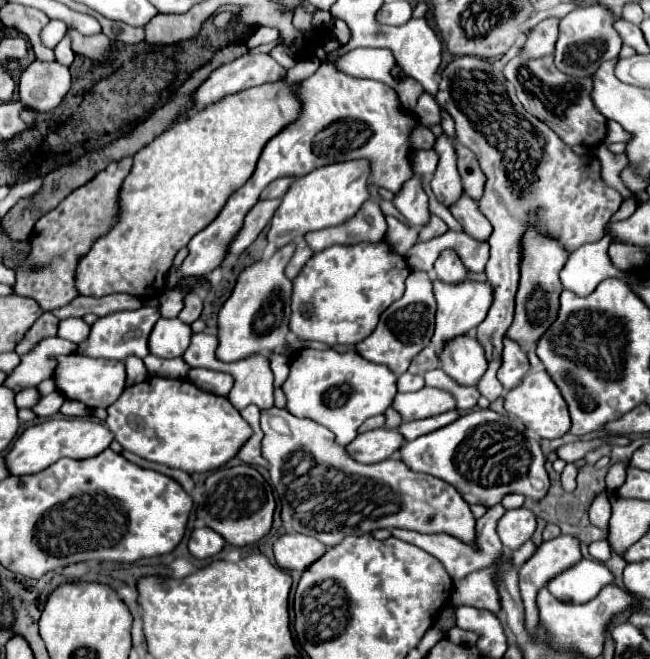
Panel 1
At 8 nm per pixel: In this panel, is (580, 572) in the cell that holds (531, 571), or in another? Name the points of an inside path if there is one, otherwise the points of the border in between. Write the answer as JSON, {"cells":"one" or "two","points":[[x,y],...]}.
{"cells":"two","points":[[547,588],[551,579],[555,579],[557,575],[561,575],[563,571],[570,569],[576,562],[583,559]]}

